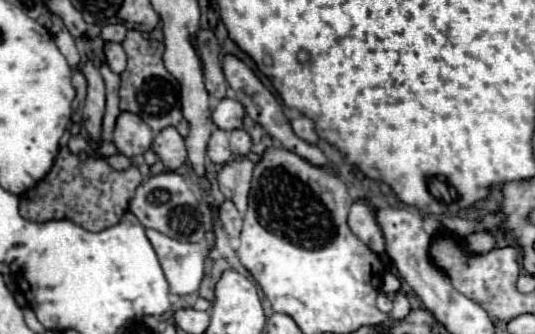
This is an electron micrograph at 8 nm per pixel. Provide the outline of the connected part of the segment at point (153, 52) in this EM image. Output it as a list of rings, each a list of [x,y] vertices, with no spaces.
[[[132,29],[128,31],[128,37],[122,43],[126,55],[128,55],[128,67],[122,71],[122,85],[120,85],[120,111],[130,111],[140,115],[154,133],[162,131],[164,127],[172,125],[180,131],[182,137],[188,135],[190,127],[188,121],[182,115],[182,103],[180,103],[180,87],[178,81],[166,71],[162,63],[164,43],[146,39],[140,31]]]

